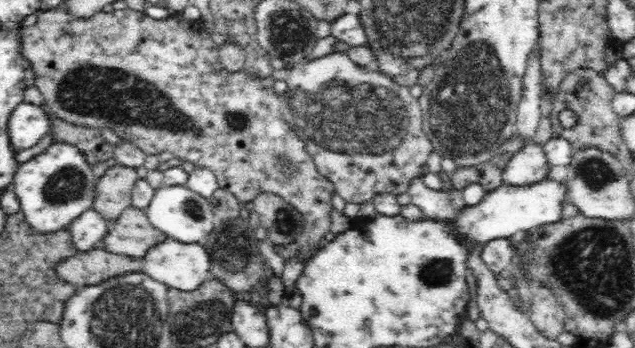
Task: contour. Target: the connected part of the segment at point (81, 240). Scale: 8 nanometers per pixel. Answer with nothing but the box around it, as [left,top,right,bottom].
[67,209,110,253]

